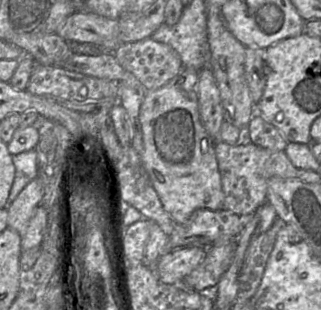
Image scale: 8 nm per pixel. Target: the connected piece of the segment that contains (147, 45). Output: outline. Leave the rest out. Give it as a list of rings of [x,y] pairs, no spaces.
[[[151,37],[122,44],[113,54],[120,66],[132,73],[146,91],[164,86],[184,69],[180,56],[170,45]]]

